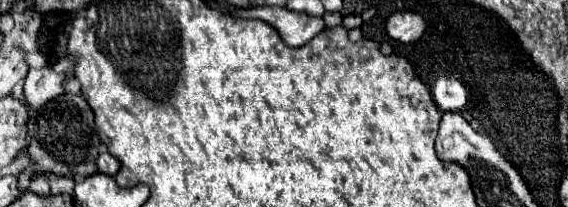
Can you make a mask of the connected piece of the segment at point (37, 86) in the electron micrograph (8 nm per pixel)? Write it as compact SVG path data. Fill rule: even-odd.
M49 66L45 68L31 68L25 78L25 102L31 108L41 108L45 102L63 94L63 80L65 74L57 74Z

